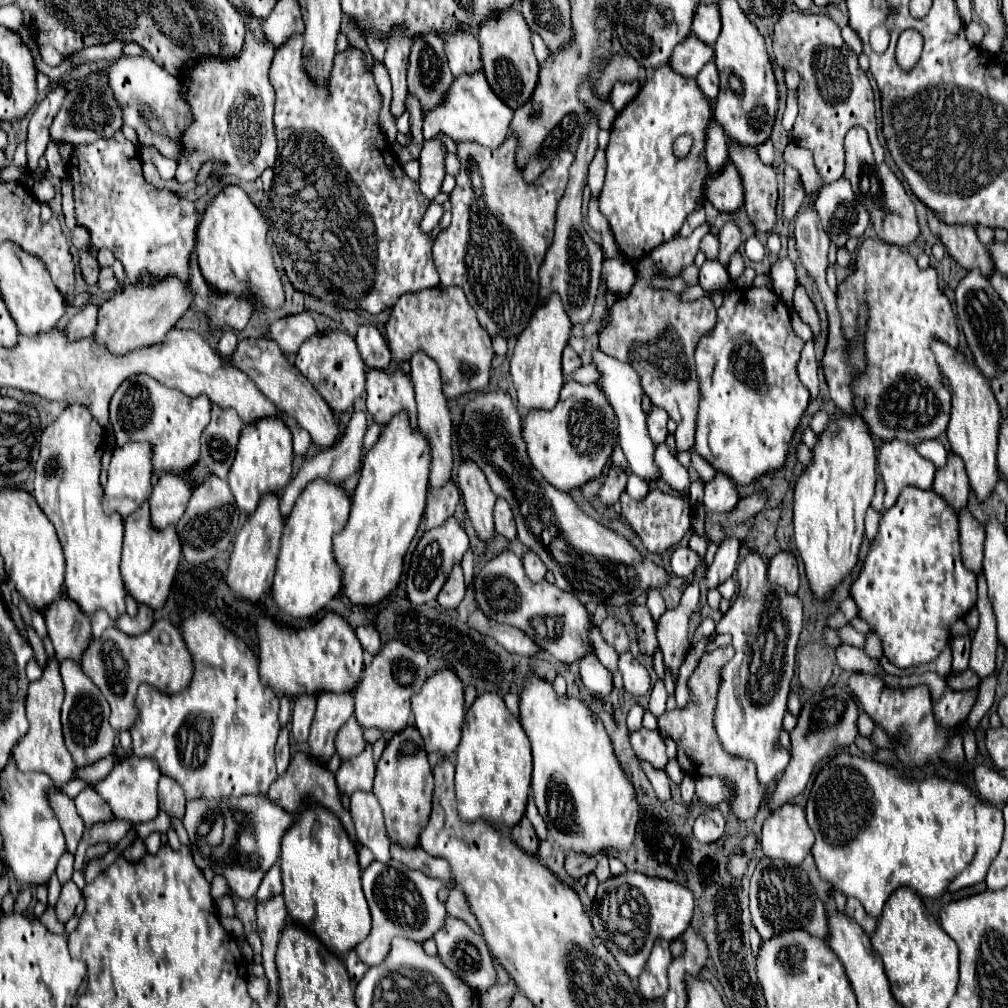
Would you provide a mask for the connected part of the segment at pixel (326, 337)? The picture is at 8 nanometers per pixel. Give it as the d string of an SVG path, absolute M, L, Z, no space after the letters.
M341 330L319 332L311 336L301 350L297 352L295 368L321 392L327 404L333 408L333 414L339 418L349 408L353 408L355 400L365 392L365 364L359 356L359 348L355 344L355 336L349 336Z

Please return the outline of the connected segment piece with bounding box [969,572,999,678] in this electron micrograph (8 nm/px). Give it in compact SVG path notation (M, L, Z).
M979 574L979 628L971 642L971 660L969 668L975 670L981 678L987 678L995 672L995 650L997 650L997 620L987 596L987 580L985 574Z

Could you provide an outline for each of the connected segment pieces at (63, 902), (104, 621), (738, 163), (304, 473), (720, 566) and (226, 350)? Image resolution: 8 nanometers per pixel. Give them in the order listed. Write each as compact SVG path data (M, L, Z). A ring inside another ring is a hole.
M67 882L67 884L63 886L63 890L61 890L59 902L57 902L57 906L55 906L57 918L59 918L63 924L73 918L79 900L81 900L81 890L77 888L75 882Z
M99 610L91 616L91 626L93 626L93 638L99 638L103 634L103 630L115 626L115 622L111 618L107 618L107 612Z
M727 140L729 160L735 164L743 190L745 190L745 210L757 230L769 232L775 224L777 206L777 174L775 168L763 164L757 156L757 148L747 148Z
M355 412L347 430L345 430L345 438L341 438L335 446L331 446L329 450L321 452L319 456L307 456L303 460L303 466L297 474L295 480L291 480L287 484L287 488L283 490L283 498L281 498L281 514L287 516L291 512L291 504L295 504L299 492L313 480L313 478L329 478L331 482L343 482L347 478L351 478L353 474L357 474L363 466L363 438L365 438L365 432L367 432L367 414L365 412Z
M733 536L725 538L719 544L717 556L713 564L707 568L707 578L705 578L707 588L715 588L717 584L733 576L733 568L737 568L737 562L739 562L739 550L741 550L741 540Z
M227 330L227 332L223 334L221 342L219 342L219 354L221 354L221 356L231 356L233 350L235 350L235 346L237 346L237 336L235 336L231 330Z

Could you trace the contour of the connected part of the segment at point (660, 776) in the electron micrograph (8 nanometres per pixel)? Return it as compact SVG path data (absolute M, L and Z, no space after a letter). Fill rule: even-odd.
M641 760L639 764L641 764L641 770L647 774L647 778L649 778L649 782L651 782L651 786L653 786L653 790L657 792L657 796L659 796L661 800L669 800L671 790L669 790L667 774L665 774L663 770L655 770L655 768L651 768L651 764L649 764L649 762L645 762L645 760Z

